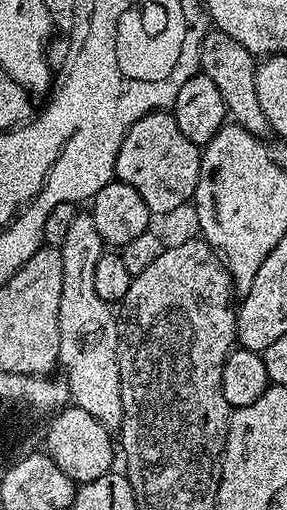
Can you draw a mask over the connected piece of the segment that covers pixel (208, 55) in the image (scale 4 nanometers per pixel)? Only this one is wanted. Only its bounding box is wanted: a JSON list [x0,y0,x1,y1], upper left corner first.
[200,29,270,136]

